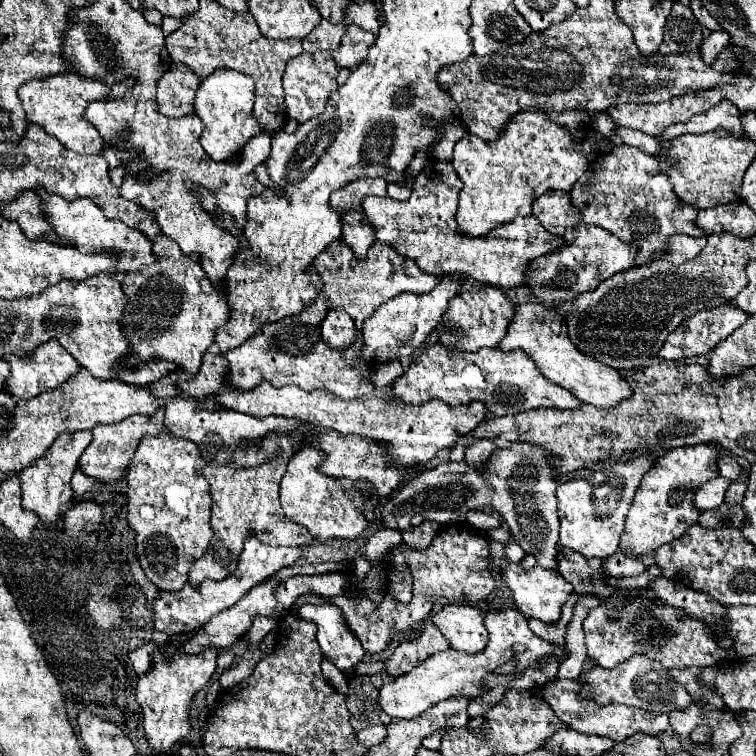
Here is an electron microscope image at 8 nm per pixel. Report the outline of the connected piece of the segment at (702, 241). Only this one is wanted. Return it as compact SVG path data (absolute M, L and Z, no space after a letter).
M675 234L671 238L671 244L665 252L665 258L673 264L683 264L691 258L695 258L707 244L707 238L701 236L701 238L691 238L691 236L685 236L685 234Z

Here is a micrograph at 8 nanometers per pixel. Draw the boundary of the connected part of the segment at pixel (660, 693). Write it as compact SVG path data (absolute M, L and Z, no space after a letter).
M633 656L613 670L595 666L593 670L583 672L577 682L581 686L579 696L585 700L593 700L597 706L625 704L643 708L651 714L669 714L673 710L685 710L693 704L693 696L669 674L669 670L663 668L661 662L649 660L647 656Z

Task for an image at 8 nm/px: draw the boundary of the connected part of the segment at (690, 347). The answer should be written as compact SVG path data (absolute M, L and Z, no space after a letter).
M723 304L719 308L709 308L703 312L697 312L695 316L689 316L683 320L683 324L679 324L679 328L675 328L675 332L671 332L671 336L667 336L665 344L659 350L659 358L663 360L685 360L685 358L693 358L693 356L701 356L707 354L709 350L713 350L723 338L727 338L731 332L735 332L741 324L745 324L747 320L747 312L743 312L741 308L737 308L735 304Z

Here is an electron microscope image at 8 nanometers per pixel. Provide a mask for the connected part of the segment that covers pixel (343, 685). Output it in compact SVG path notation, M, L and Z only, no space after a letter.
M327 656L321 660L321 670L323 670L323 676L329 680L329 684L335 686L335 688L339 688L339 694L343 694L343 696L349 694L347 678L343 676L343 672Z

